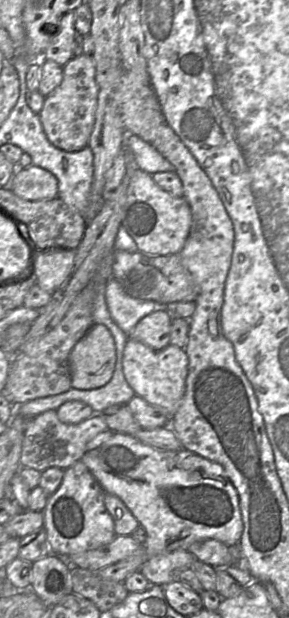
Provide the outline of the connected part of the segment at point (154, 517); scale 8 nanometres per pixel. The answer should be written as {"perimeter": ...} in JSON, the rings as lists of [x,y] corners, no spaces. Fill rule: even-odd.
{"perimeter":[[[106,430],[86,445],[81,461],[106,493],[119,497],[147,531],[147,540],[134,555],[98,571],[107,580],[124,582],[125,579],[151,557],[177,549],[188,550],[195,542],[215,539],[227,546],[235,546],[243,532],[238,493],[223,466],[186,449],[158,450],[140,442],[135,436]]]}

